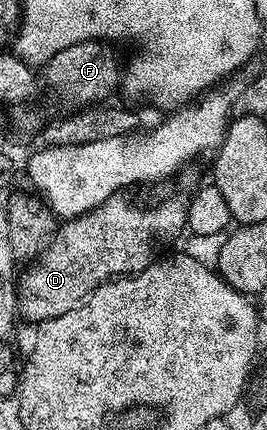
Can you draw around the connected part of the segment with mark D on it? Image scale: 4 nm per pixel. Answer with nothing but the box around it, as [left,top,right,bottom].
[19,193,189,324]

